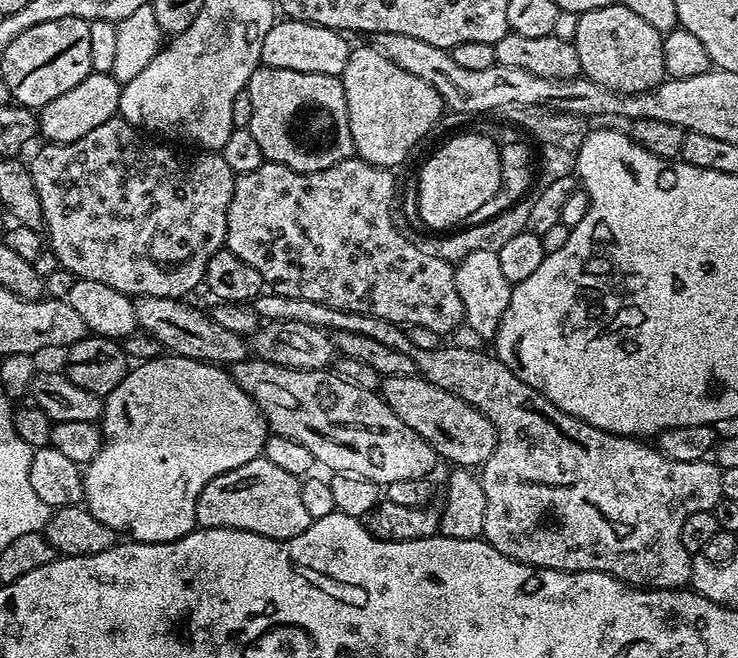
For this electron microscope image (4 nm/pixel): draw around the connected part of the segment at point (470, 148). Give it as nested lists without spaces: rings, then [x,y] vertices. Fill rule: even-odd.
[[[480,132],[452,136],[420,168],[420,185],[416,188],[420,220],[428,228],[455,229],[467,222],[478,206],[498,194],[501,182],[502,162],[497,141]]]

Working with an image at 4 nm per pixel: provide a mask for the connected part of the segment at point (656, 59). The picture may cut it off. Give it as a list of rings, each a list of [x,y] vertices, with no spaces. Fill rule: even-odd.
[[[623,2],[579,13],[574,43],[581,73],[615,92],[645,92],[657,88],[666,78],[662,34]]]

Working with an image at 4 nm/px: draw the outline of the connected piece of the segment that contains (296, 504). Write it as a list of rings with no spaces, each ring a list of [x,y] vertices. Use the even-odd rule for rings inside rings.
[[[258,455],[234,470],[218,474],[198,494],[196,522],[202,528],[233,528],[262,534],[275,540],[289,540],[312,525],[309,512],[302,503],[301,477],[274,466]]]

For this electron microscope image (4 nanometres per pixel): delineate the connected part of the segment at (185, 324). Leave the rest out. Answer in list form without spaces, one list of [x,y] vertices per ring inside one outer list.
[[[141,296],[134,304],[137,325],[174,356],[204,360],[208,364],[221,366],[231,366],[249,359],[250,344],[245,337],[233,330],[226,330],[207,311],[184,303],[188,302],[180,298]]]

